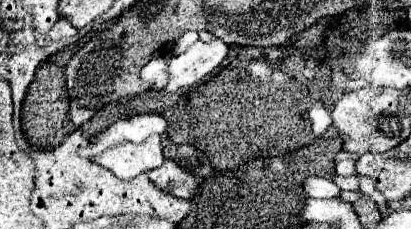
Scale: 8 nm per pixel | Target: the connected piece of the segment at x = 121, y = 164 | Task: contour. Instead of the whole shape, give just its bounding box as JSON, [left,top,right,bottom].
[94,136,164,180]

